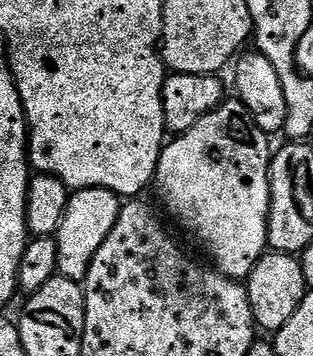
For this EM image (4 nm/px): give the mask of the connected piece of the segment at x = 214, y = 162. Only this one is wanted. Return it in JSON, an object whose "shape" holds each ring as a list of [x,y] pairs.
{"shape":[[[237,98],[224,99],[205,118],[201,118],[187,132],[176,135],[159,155],[154,183],[159,184],[167,199],[167,208],[199,239],[199,244],[211,255],[210,263],[231,280],[246,281],[253,266],[268,251],[267,217],[271,213],[271,158],[273,147],[268,133],[253,122],[242,102]]]}

